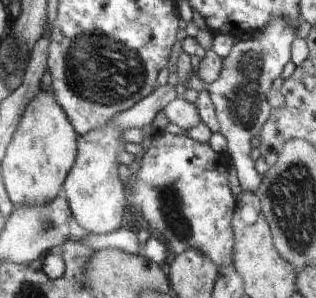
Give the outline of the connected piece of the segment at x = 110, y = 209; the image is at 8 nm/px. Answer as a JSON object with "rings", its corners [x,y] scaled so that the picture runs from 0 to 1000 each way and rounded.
{"rings":[[[364,393],[323,430],[247,456],[241,544],[199,617],[196,651],[215,668],[228,725],[278,785],[348,785],[373,772],[405,698],[377,587],[386,554],[377,517],[399,507],[402,477],[389,466],[392,436],[361,403]]]}

